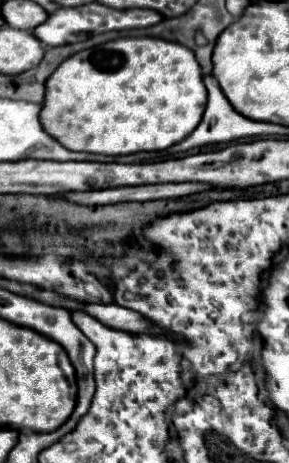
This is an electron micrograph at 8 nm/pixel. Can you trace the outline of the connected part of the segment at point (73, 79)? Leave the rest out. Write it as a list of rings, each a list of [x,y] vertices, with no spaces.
[[[118,38],[106,44],[100,44],[92,50],[82,50],[68,60],[64,60],[54,76],[46,82],[46,100],[40,112],[40,122],[44,130],[56,138],[64,148],[76,150],[76,152],[92,152],[92,154],[112,154],[112,156],[122,156],[122,154],[136,154],[136,152],[152,152],[152,150],[164,150],[176,142],[182,142],[194,128],[198,126],[198,120],[202,120],[202,112],[206,108],[206,86],[202,84],[202,70],[200,64],[194,56],[194,52],[178,42],[168,42],[162,38]]]

